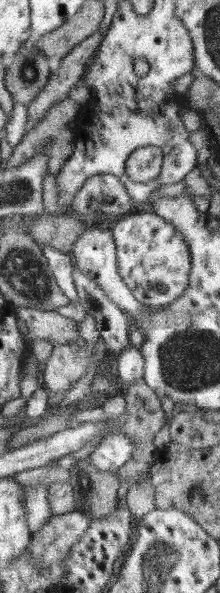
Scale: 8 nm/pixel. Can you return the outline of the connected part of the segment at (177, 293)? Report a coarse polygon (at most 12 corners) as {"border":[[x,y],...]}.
{"border":[[151,209],[111,231],[138,302],[182,298],[193,273],[185,235]]}

